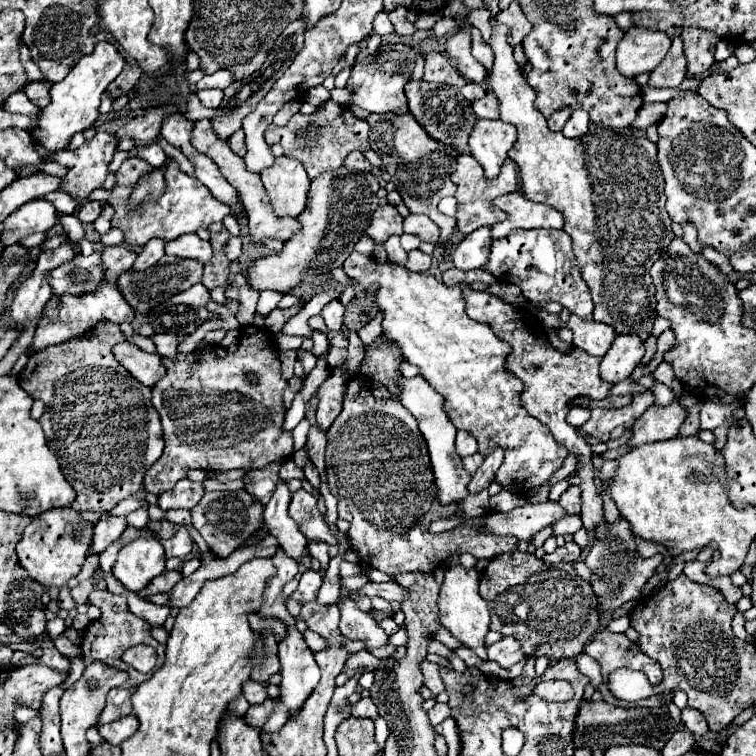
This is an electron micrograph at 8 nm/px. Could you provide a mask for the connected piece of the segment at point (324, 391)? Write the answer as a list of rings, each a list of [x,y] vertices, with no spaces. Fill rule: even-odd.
[[[334,368],[321,387],[317,389],[319,407],[317,407],[315,419],[317,419],[317,427],[321,431],[327,431],[333,425],[333,421],[337,419],[337,415],[341,413],[345,389],[347,389],[347,383],[342,376],[341,370]]]

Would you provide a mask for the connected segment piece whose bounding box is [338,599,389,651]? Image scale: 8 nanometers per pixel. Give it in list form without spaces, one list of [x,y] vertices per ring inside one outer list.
[[[340,600],[338,608],[340,611],[339,629],[345,637],[363,641],[367,651],[389,645],[389,635],[377,625],[375,619],[371,619],[369,613],[363,613],[361,609],[357,609],[353,600]]]

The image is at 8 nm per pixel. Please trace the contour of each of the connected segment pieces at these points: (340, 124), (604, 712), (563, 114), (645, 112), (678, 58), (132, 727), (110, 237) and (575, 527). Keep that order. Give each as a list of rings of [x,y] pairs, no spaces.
[[[329,99],[321,107],[317,107],[317,111],[311,115],[295,113],[285,127],[269,125],[265,131],[265,141],[269,145],[279,143],[283,147],[283,155],[299,159],[309,179],[315,179],[317,175],[329,169],[339,169],[347,153],[351,151],[363,153],[369,149],[369,123],[363,119],[357,119],[349,107],[339,105]]]
[[[583,701],[579,715],[577,715],[577,729],[575,729],[575,747],[589,747],[589,749],[607,749],[615,743],[641,743],[653,749],[661,749],[671,735],[675,733],[675,721],[665,707],[613,707],[609,703],[593,703]]]
[[[561,107],[557,113],[553,113],[551,117],[549,117],[549,127],[551,129],[561,129],[563,125],[565,125],[565,121],[567,121],[567,117],[569,117],[569,107]]]
[[[643,103],[641,109],[639,109],[639,115],[637,115],[637,119],[633,121],[631,127],[647,129],[649,125],[657,125],[663,119],[665,111],[667,111],[665,103]]]
[[[673,37],[669,53],[663,57],[663,61],[651,71],[647,85],[651,87],[679,87],[685,79],[685,59],[683,59],[683,43],[679,37]]]
[[[127,715],[119,721],[113,721],[113,723],[107,723],[107,725],[101,725],[99,727],[99,733],[101,737],[107,741],[107,743],[123,743],[125,739],[129,739],[135,731],[139,729],[139,721],[135,715]]]
[[[111,227],[109,233],[101,235],[101,243],[103,243],[103,245],[121,245],[121,243],[123,243],[123,233],[121,233],[119,229]]]
[[[567,515],[563,519],[559,519],[559,523],[553,525],[553,535],[563,535],[563,537],[571,537],[575,531],[579,531],[583,527],[583,521],[579,515]]]

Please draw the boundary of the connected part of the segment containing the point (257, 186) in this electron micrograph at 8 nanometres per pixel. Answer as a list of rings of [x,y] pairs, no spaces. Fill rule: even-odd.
[[[201,119],[201,121],[195,123],[193,133],[191,133],[191,143],[193,143],[199,151],[207,153],[207,155],[217,163],[219,171],[223,173],[223,177],[237,189],[237,193],[239,193],[239,197],[241,197],[241,201],[243,201],[243,205],[245,205],[245,209],[247,209],[249,235],[251,235],[251,239],[253,239],[255,243],[263,243],[265,239],[281,239],[281,241],[287,241],[289,237],[293,237],[293,233],[297,233],[297,231],[301,229],[301,223],[299,223],[297,219],[291,219],[291,217],[275,219],[275,213],[271,211],[269,195],[267,195],[267,191],[265,191],[265,187],[263,187],[261,177],[259,177],[257,173],[247,171],[243,159],[241,159],[239,155],[235,155],[235,153],[227,147],[227,141],[225,141],[225,139],[221,139],[221,137],[215,135],[211,121]]]

